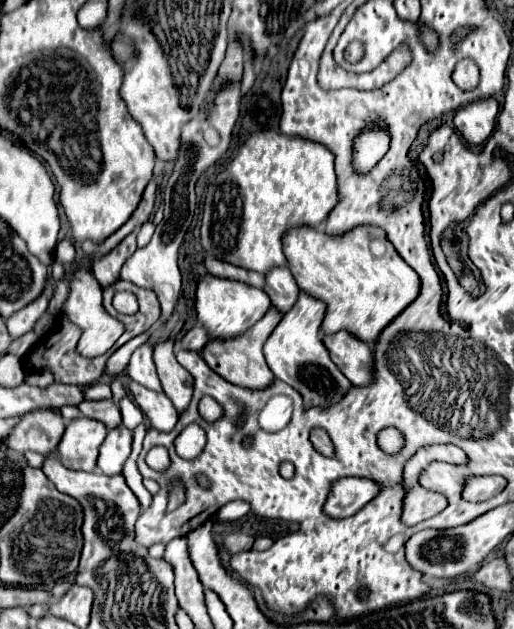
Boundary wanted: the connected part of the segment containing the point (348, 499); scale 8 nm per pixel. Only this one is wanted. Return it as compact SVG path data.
M338 479L332 483L322 511L328 517L350 517L376 497L379 491L380 486L370 479Z

